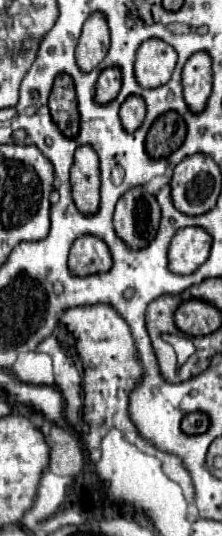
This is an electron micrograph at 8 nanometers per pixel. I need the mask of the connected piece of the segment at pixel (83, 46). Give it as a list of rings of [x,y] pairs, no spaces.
[[[90,16],[82,28],[76,46],[76,64],[82,72],[92,72],[104,58],[110,46],[110,32],[102,16]]]

